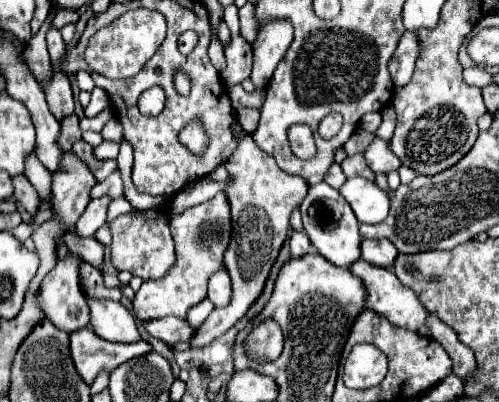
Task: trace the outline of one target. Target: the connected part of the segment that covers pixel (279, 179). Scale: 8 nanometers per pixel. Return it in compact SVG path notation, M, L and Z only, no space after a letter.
M250 135L240 139L236 151L226 161L226 169L230 183L226 185L224 193L230 203L232 235L224 253L224 267L232 279L232 297L226 307L214 309L210 317L200 325L200 333L196 333L196 337L190 341L194 349L204 347L212 339L226 333L258 301L270 269L288 237L290 213L300 207L308 193L308 183L298 175L280 173L274 157L260 151Z

